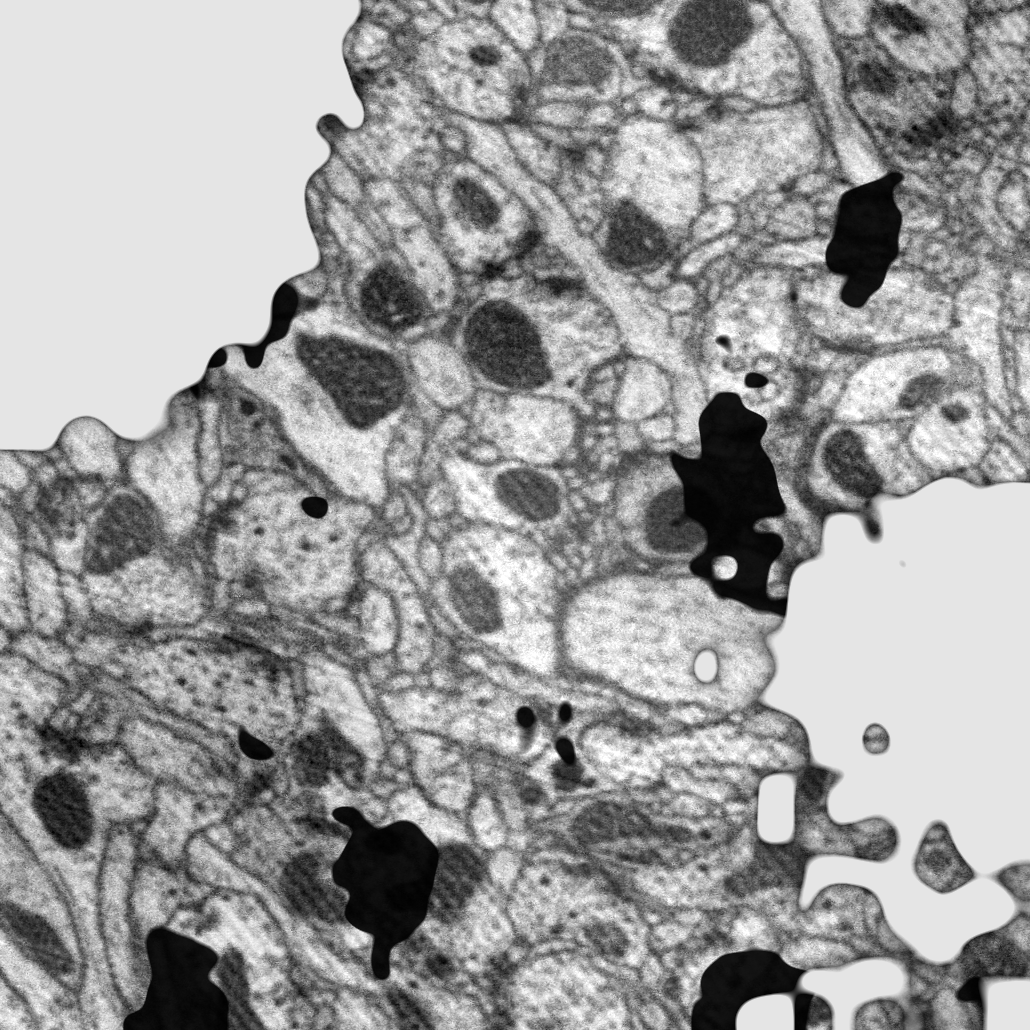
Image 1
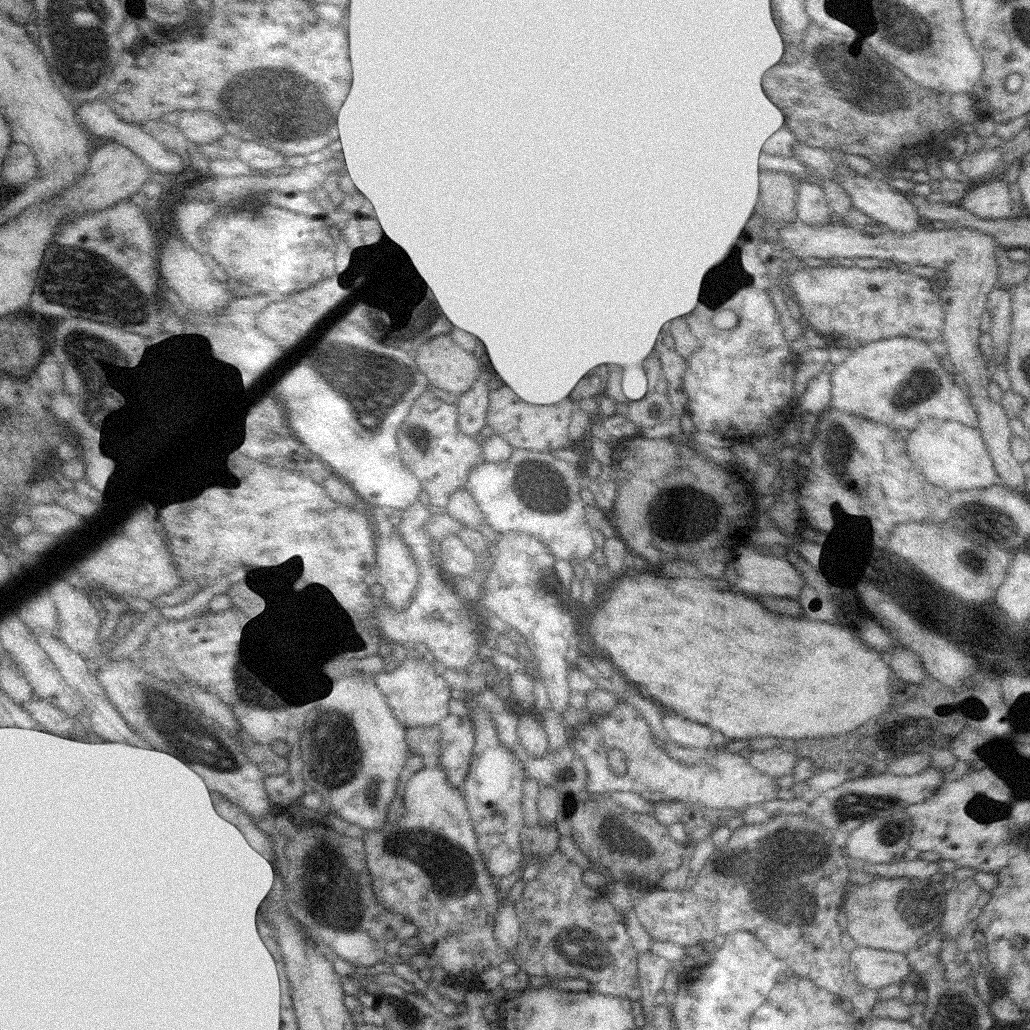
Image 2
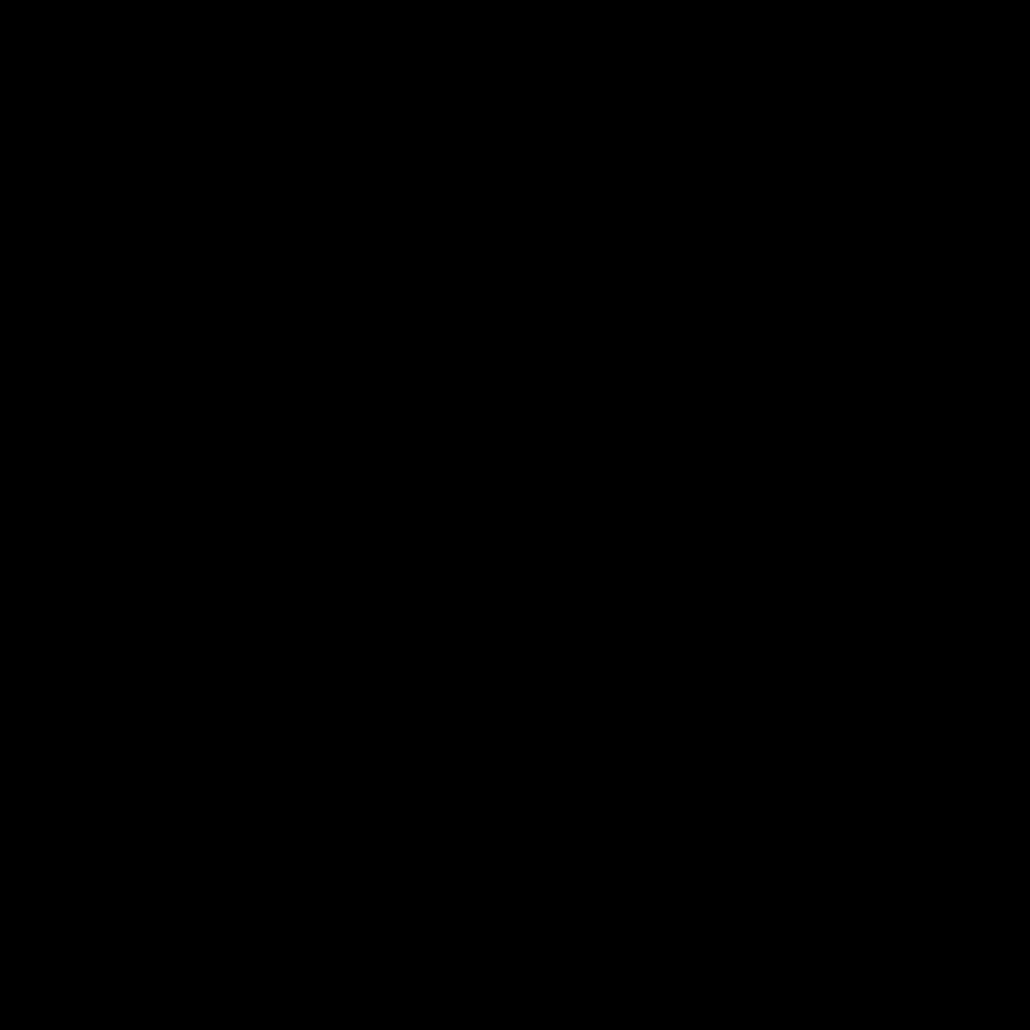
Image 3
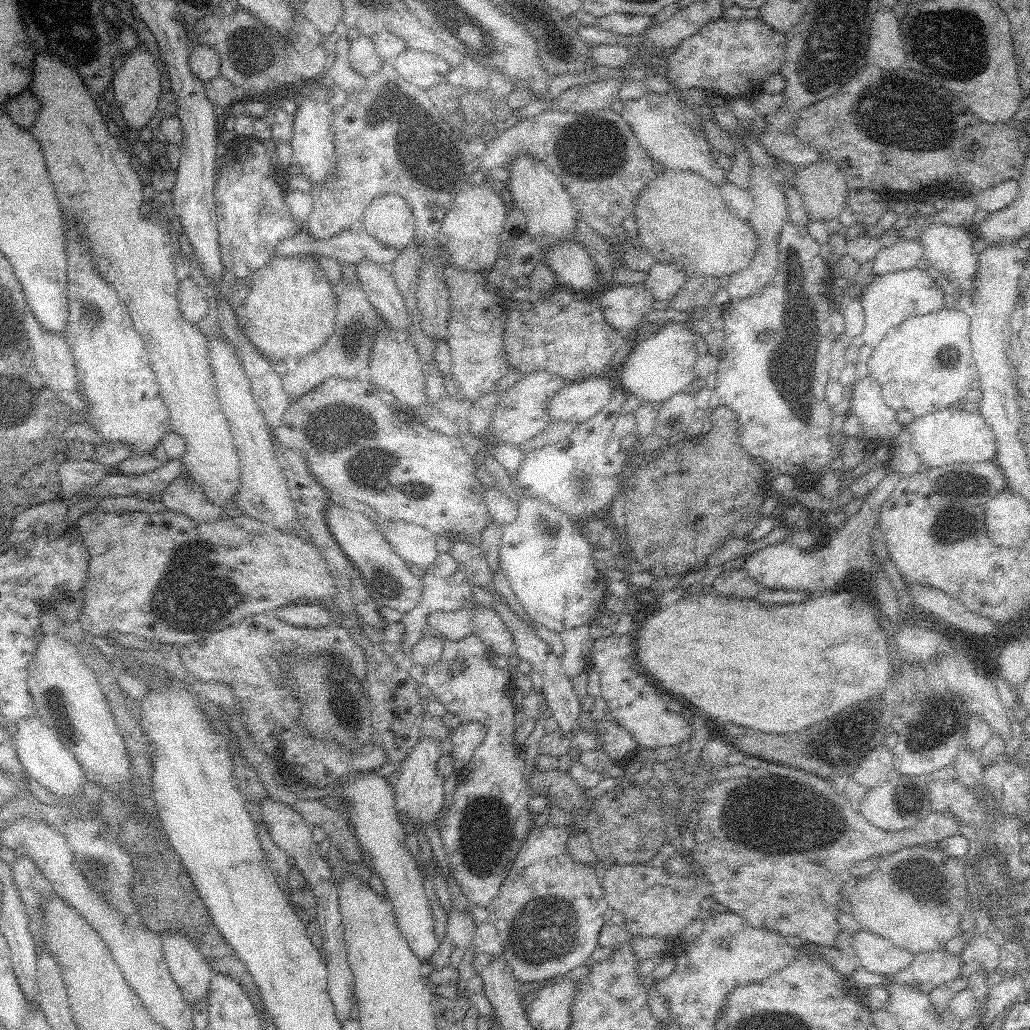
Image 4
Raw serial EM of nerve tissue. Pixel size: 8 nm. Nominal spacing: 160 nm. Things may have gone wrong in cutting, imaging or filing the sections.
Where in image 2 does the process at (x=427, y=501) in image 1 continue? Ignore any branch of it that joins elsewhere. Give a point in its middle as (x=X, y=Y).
(x=462, y=507)

